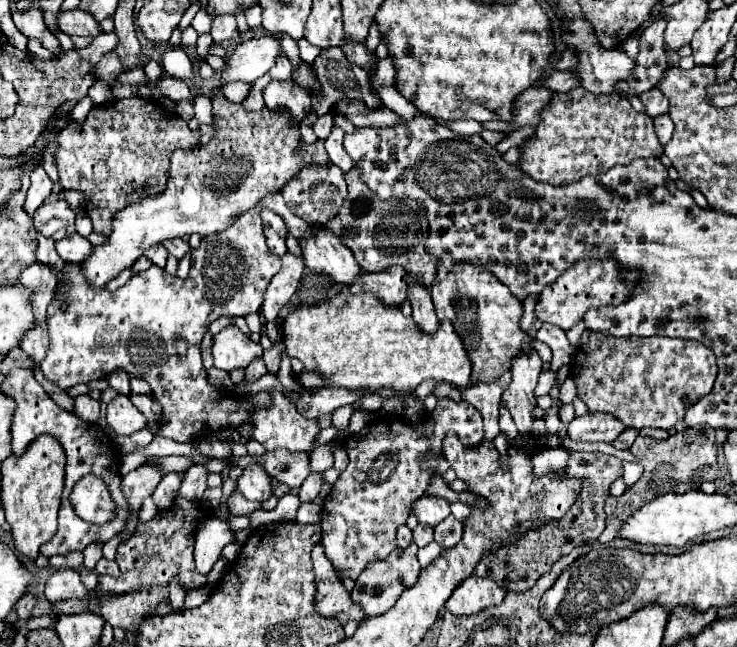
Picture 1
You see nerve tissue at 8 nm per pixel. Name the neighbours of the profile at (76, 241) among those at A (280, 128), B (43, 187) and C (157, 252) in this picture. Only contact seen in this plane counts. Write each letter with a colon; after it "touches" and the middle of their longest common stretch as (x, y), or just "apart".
A: touches (90, 255)
B: apart
C: apart

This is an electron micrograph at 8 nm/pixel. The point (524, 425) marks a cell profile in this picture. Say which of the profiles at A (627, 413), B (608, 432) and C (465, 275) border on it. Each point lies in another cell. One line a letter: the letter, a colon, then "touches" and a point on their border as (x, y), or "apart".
A: apart
B: apart
C: touches (516, 357)

